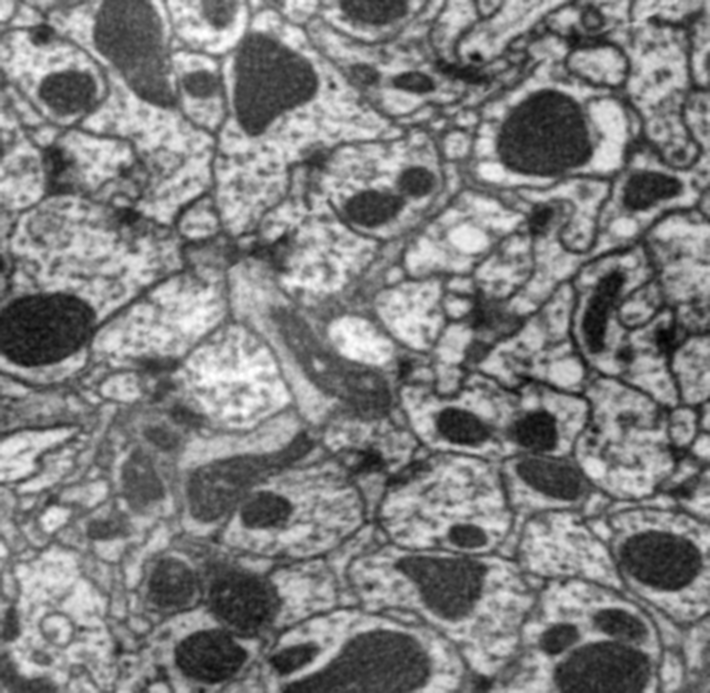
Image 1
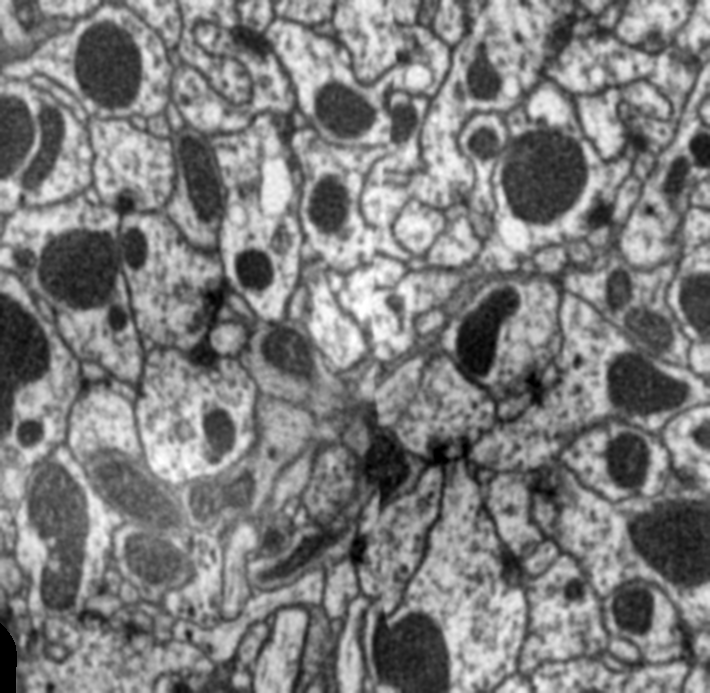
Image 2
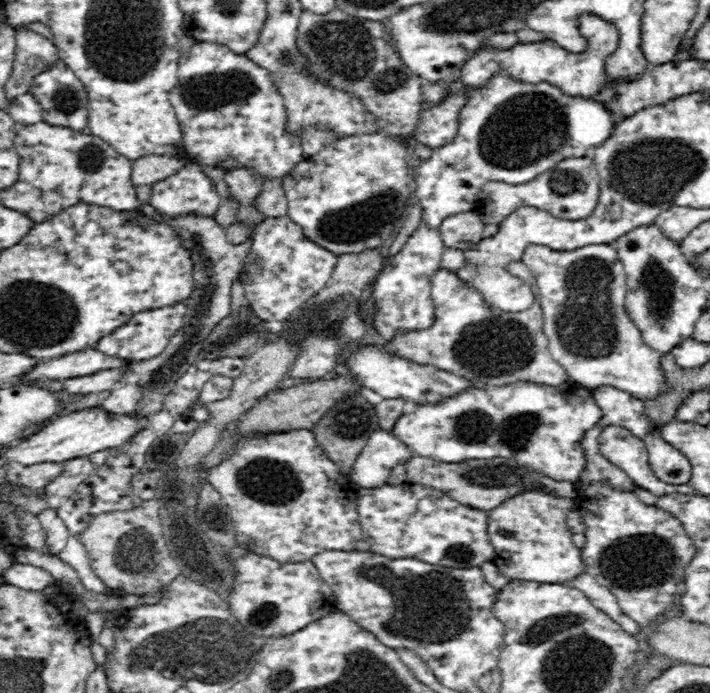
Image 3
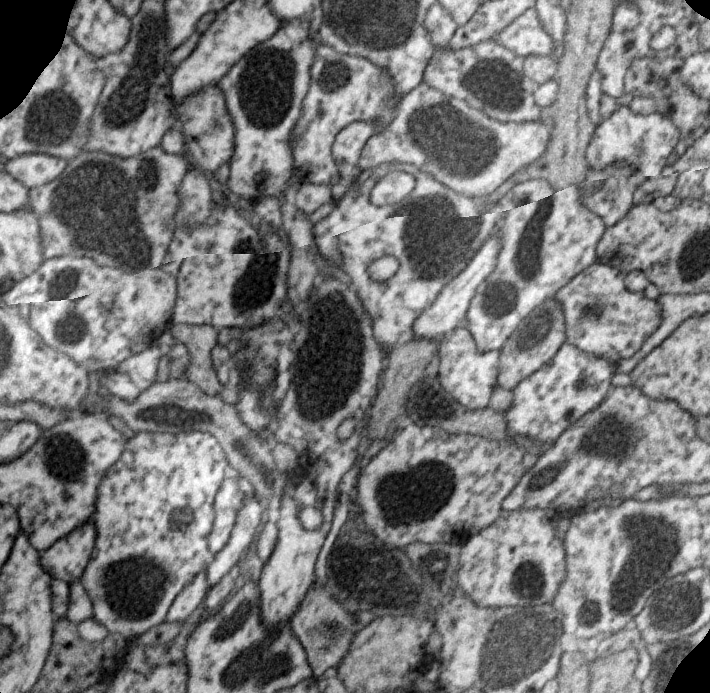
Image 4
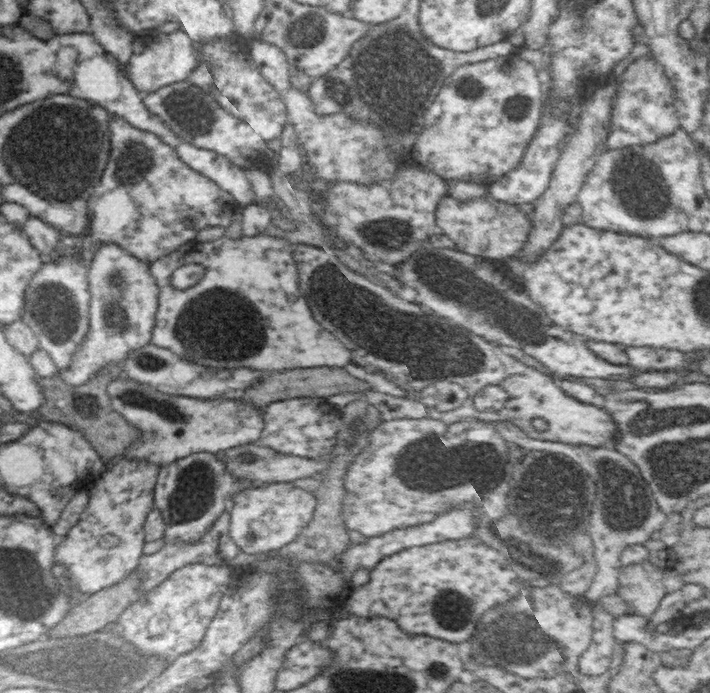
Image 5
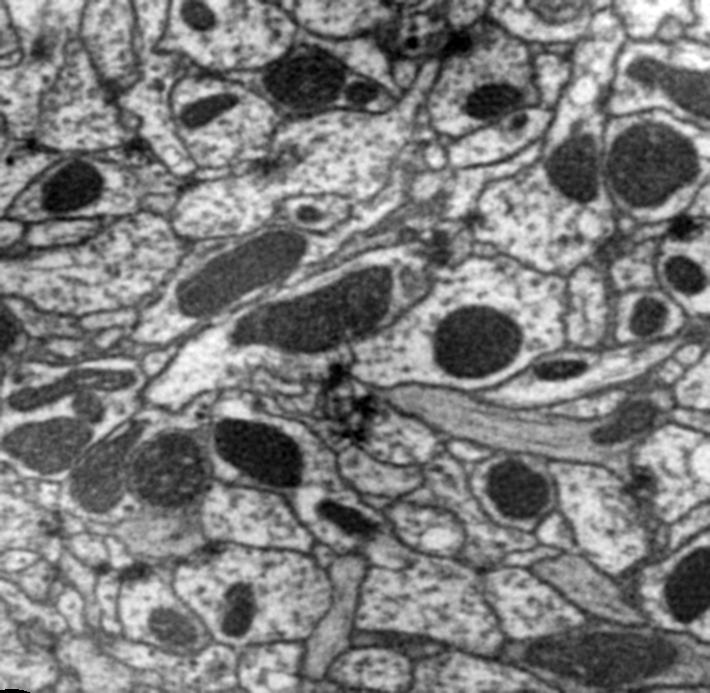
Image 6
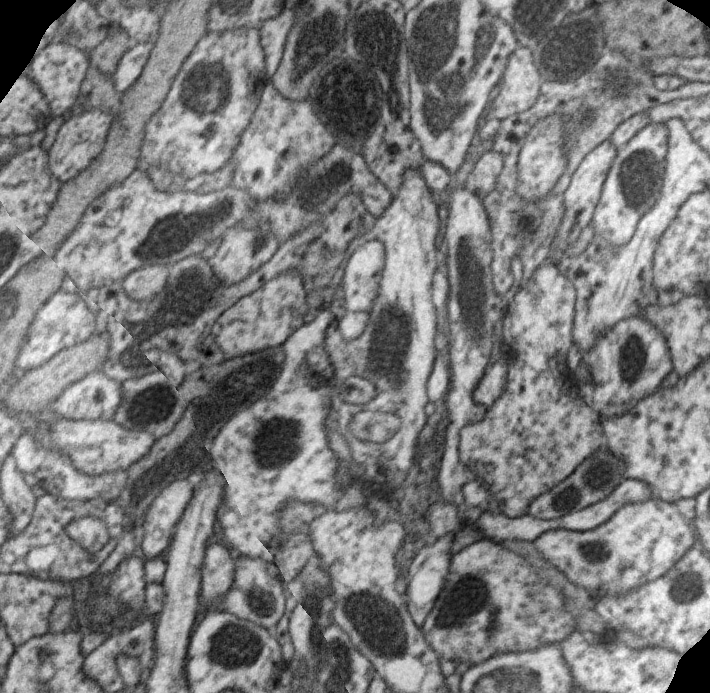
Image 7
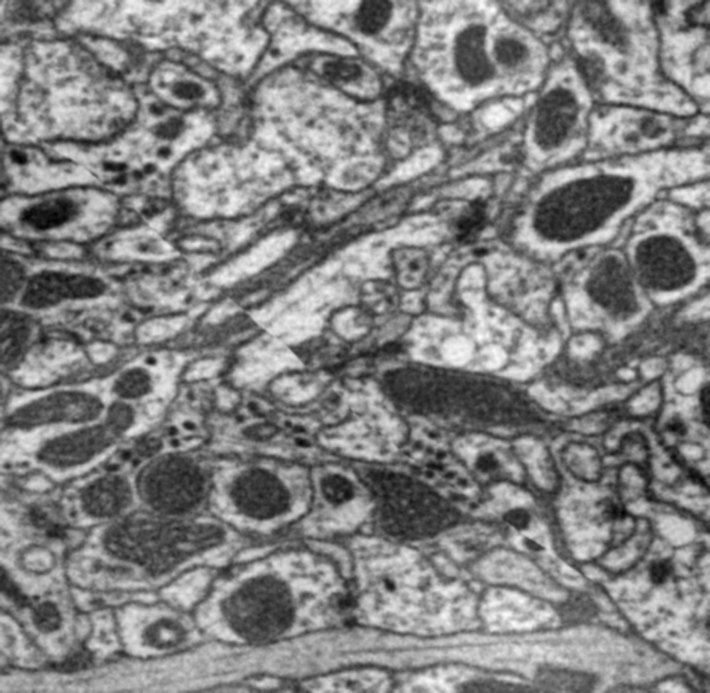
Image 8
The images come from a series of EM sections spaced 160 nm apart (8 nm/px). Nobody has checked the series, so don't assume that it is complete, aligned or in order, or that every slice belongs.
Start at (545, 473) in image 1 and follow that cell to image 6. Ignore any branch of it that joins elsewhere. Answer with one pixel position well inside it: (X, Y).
(365, 474)

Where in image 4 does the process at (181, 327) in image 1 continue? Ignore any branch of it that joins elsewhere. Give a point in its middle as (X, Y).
(229, 499)

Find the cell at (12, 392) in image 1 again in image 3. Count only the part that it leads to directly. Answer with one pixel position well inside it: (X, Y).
(86, 363)

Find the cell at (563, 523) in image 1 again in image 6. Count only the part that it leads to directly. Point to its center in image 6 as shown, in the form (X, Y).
(514, 487)

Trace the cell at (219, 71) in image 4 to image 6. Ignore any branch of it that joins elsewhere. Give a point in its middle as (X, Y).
(553, 71)

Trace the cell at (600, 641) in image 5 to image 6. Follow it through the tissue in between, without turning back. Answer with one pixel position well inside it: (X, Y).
(109, 582)

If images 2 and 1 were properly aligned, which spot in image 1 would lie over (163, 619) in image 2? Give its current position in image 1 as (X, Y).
(100, 565)

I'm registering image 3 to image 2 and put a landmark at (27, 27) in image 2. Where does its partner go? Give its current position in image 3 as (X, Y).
(696, 637)

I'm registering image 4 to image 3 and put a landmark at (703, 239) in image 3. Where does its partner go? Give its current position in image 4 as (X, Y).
(464, 5)

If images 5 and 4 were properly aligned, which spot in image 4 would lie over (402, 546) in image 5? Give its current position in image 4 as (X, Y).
(506, 513)

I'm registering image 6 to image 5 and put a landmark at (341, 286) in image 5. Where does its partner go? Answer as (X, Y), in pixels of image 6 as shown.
(357, 289)

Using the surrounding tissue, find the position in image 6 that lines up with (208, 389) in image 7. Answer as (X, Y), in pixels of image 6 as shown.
(470, 425)

